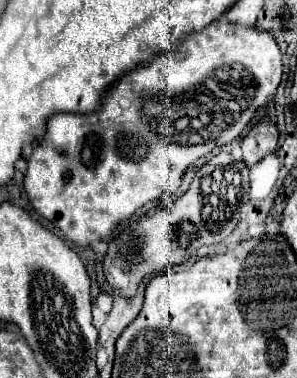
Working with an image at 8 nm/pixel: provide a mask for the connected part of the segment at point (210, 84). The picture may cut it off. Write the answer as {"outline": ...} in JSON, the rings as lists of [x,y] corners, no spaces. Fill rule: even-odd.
{"outline":[[[217,19],[203,31],[187,35],[187,39],[183,39],[181,45],[177,45],[171,53],[159,55],[155,61],[137,67],[135,71],[123,75],[111,87],[115,91],[109,91],[107,95],[113,97],[107,97],[99,111],[125,113],[125,117],[103,115],[101,123],[101,117],[97,115],[93,117],[63,113],[49,119],[45,141],[33,149],[23,181],[33,209],[41,217],[55,223],[65,233],[65,237],[79,247],[89,247],[93,241],[105,239],[123,219],[129,219],[145,203],[157,199],[163,193],[177,191],[191,163],[195,163],[199,157],[213,151],[215,147],[227,145],[237,135],[241,135],[251,119],[275,97],[281,83],[281,73],[281,51],[269,31],[257,27],[247,29],[231,25],[225,19]],[[225,29],[231,29],[229,37]],[[229,79],[241,79],[241,85],[223,85],[229,83]],[[191,87],[195,87],[195,95],[187,97]]]}

